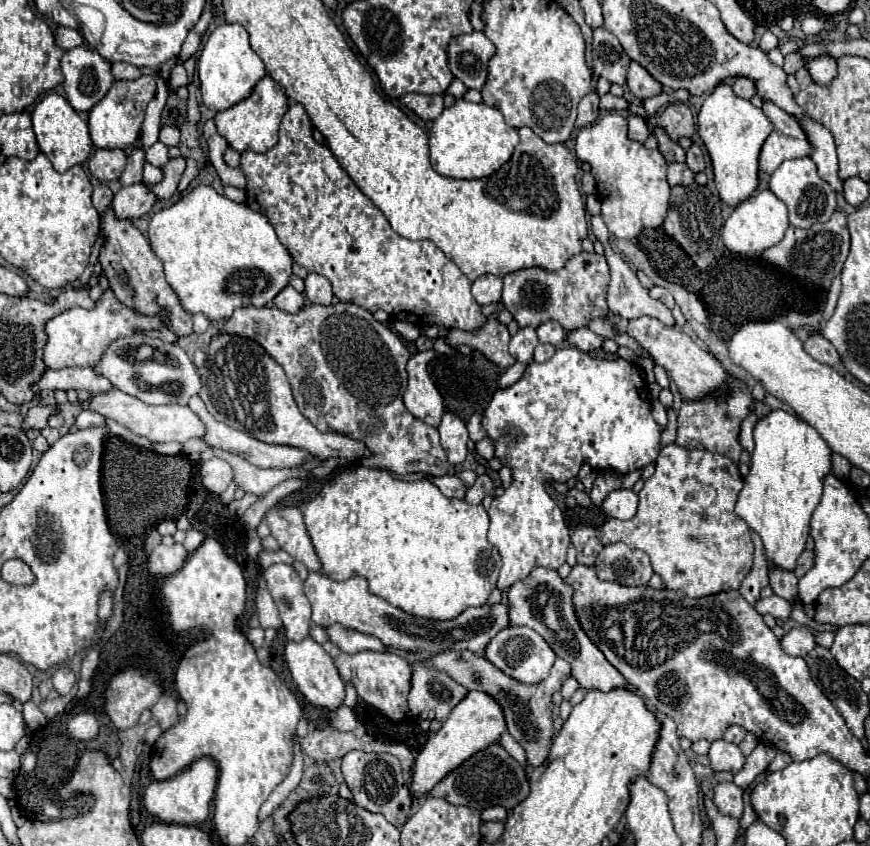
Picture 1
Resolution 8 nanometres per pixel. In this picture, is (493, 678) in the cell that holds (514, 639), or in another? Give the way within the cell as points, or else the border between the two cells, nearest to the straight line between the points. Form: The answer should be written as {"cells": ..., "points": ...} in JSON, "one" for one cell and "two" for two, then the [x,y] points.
{"cells":"two","points":[[482,654],[488,662],[502,670],[504,674],[524,684],[538,684],[538,682],[545,680],[557,658]]}

